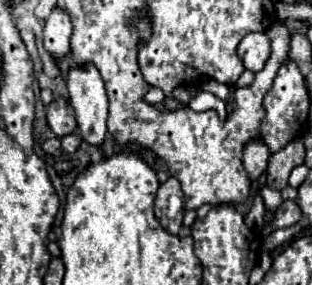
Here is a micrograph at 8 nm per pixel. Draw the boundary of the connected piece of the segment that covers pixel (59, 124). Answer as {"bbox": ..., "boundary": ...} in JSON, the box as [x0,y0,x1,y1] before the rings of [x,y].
{"bbox":[48,97,76,135],"boundary":[[[56,97],[48,105],[48,125],[50,129],[58,135],[70,135],[76,129],[76,119],[74,119],[74,109],[70,107],[66,97]]]}

